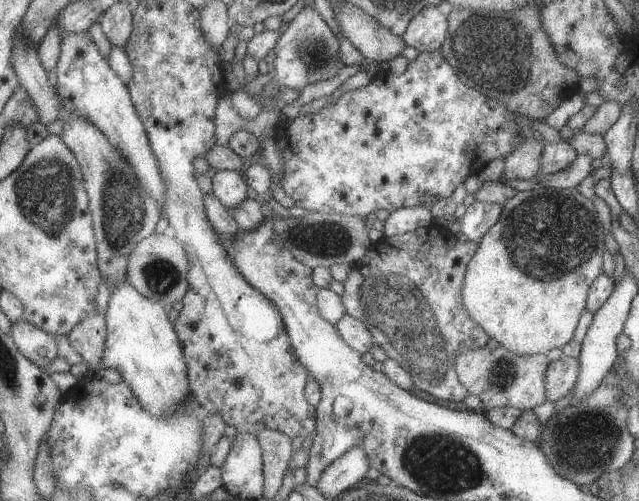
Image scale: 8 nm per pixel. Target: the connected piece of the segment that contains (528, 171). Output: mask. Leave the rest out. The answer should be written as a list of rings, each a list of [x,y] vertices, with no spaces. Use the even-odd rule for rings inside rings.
[[[534,138],[519,145],[515,151],[505,159],[505,173],[502,181],[529,180],[539,175],[539,163],[544,145]]]

